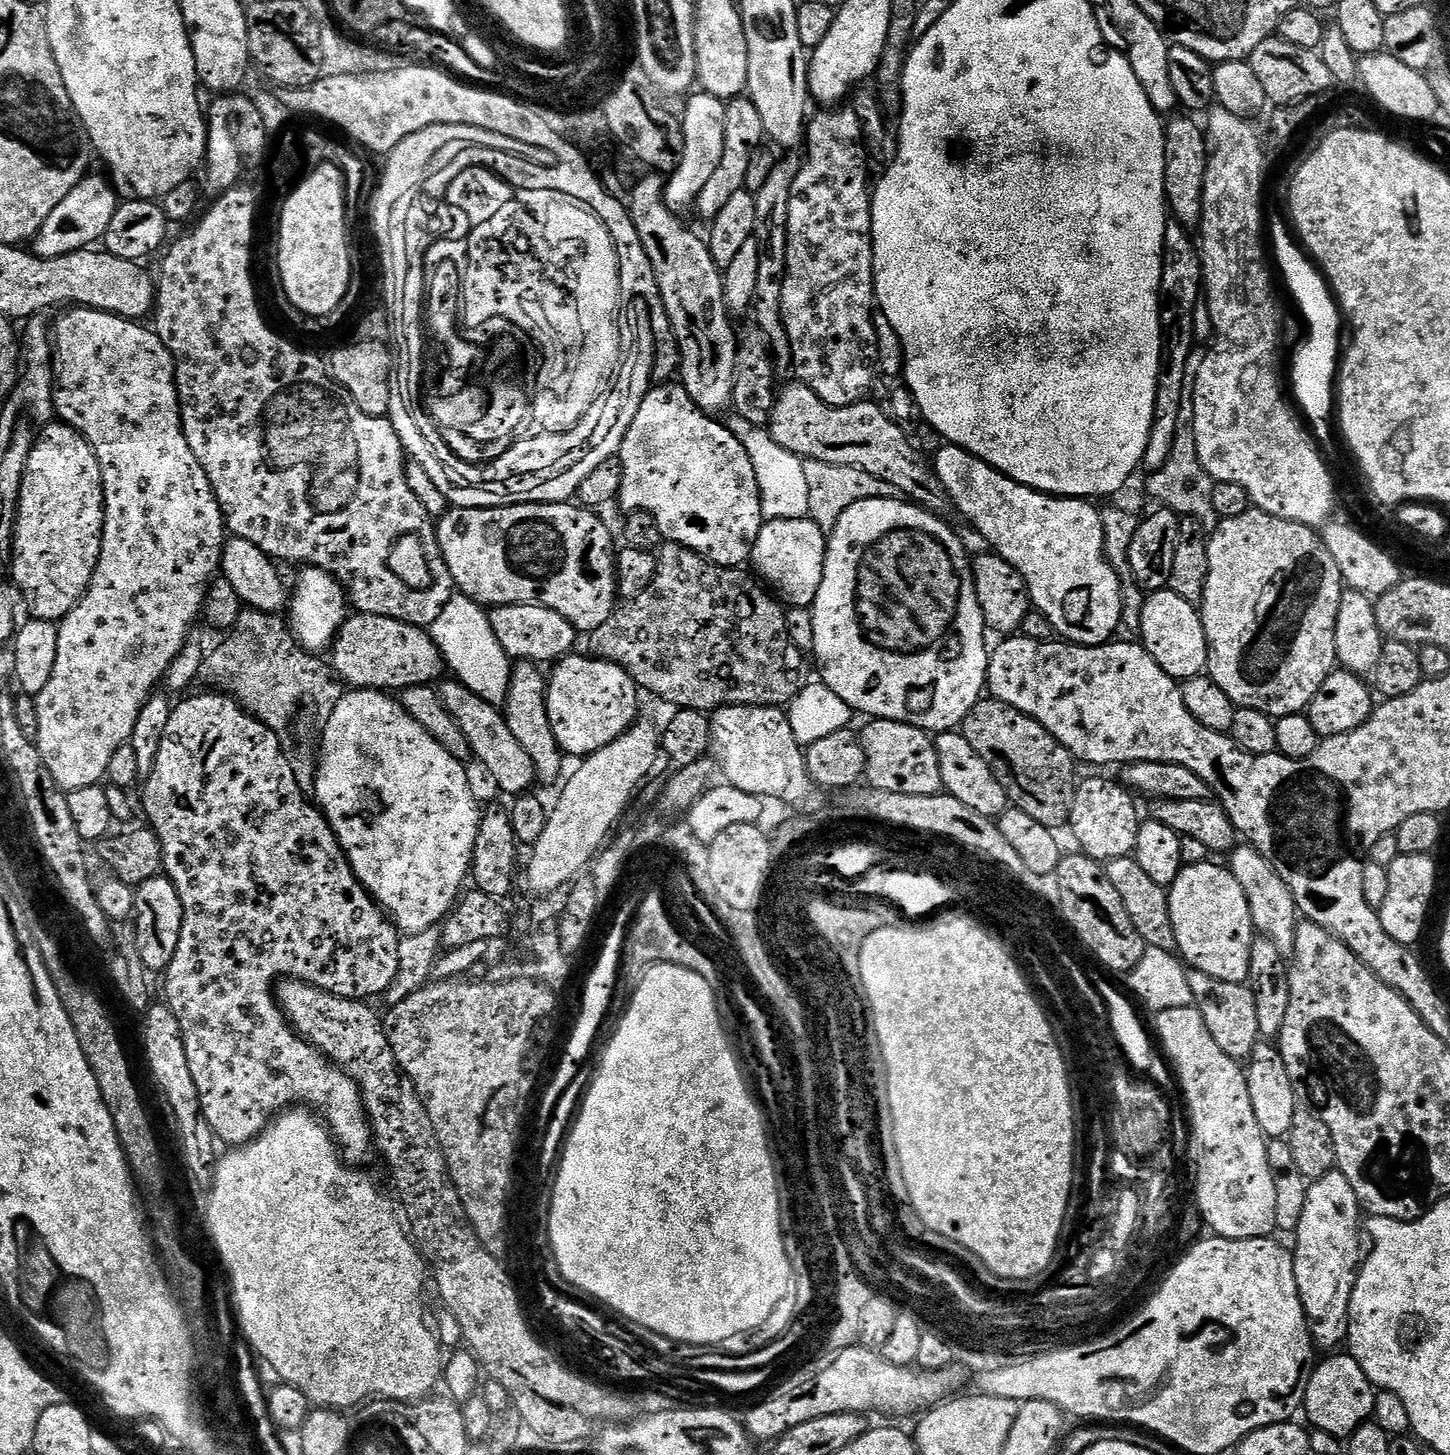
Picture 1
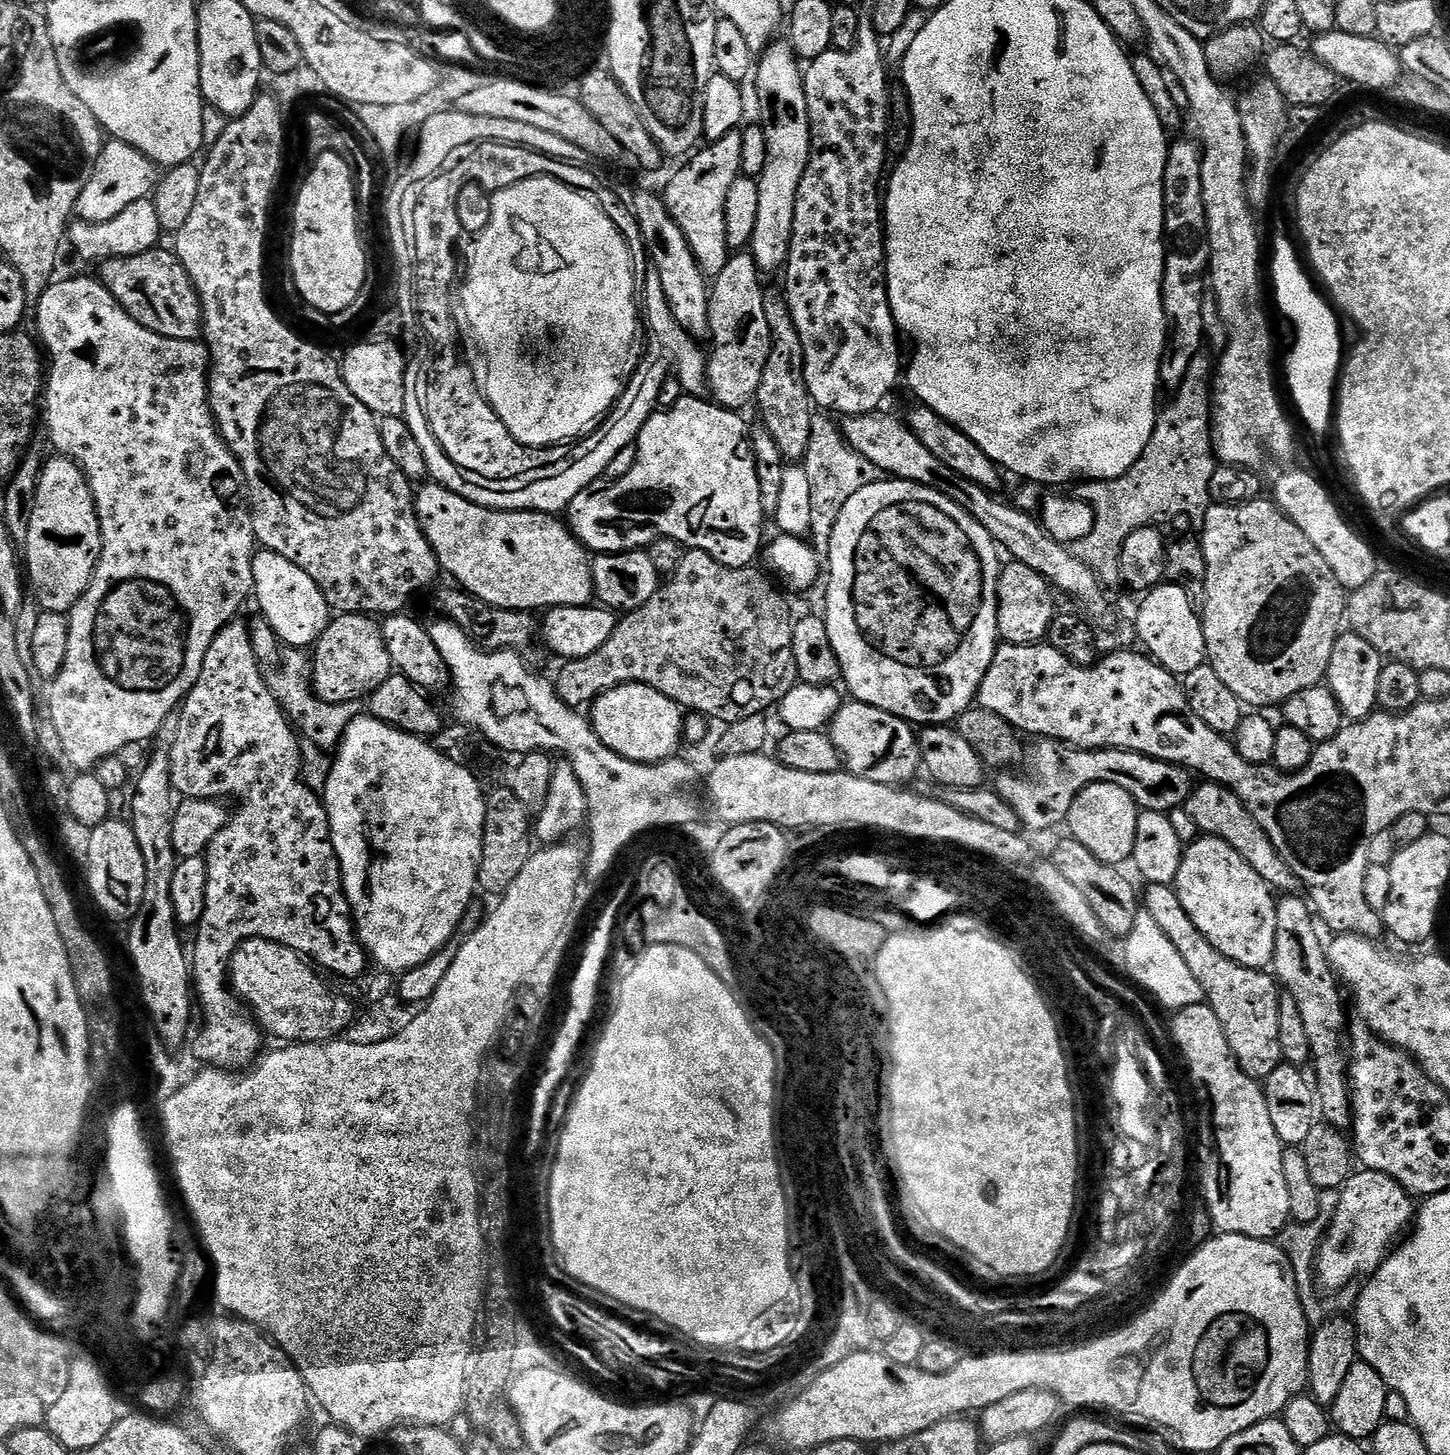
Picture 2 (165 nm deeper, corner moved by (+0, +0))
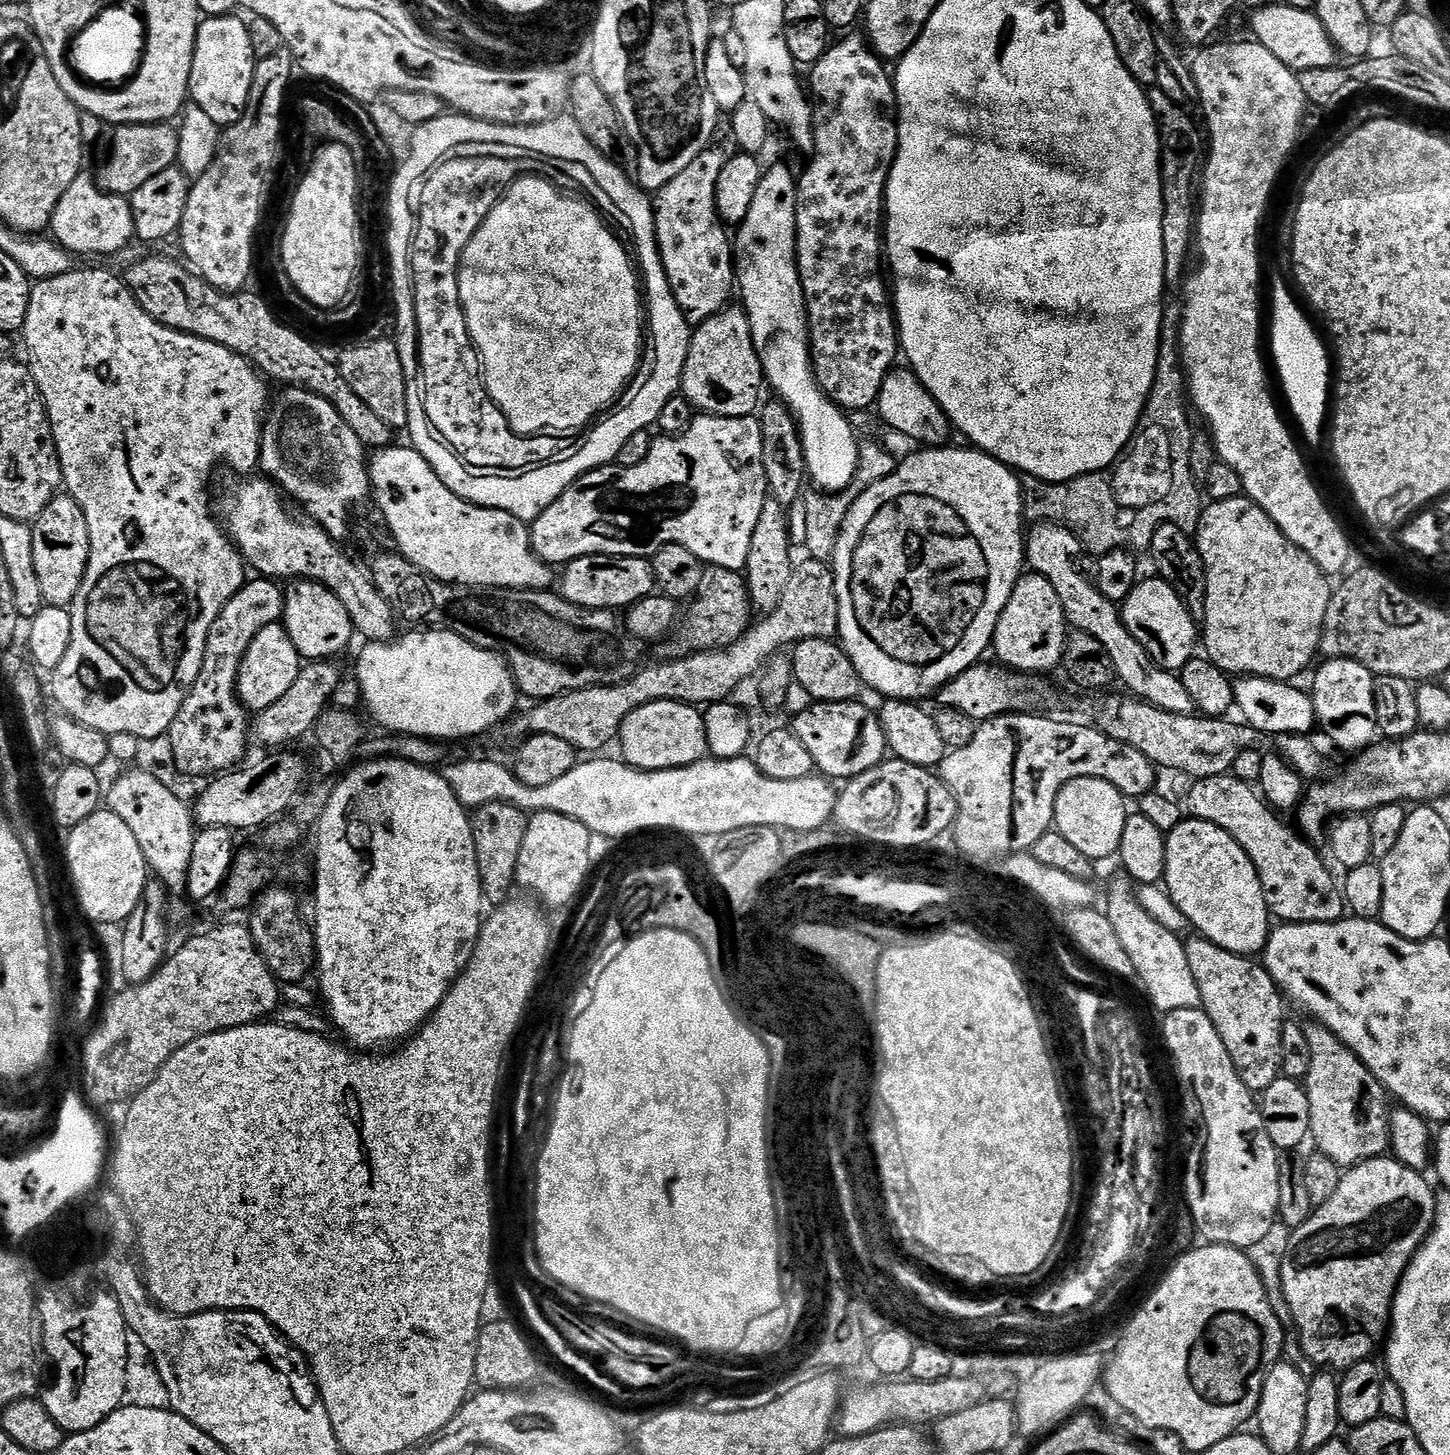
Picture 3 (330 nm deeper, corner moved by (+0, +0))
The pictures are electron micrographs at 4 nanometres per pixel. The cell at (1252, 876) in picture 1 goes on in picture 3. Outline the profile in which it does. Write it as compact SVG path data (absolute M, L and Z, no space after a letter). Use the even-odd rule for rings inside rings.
M1308 1022L1304 1028L1304 1039L1302 1039L1304 1047L1308 1048L1310 1054L1310 1074L1306 1081L1308 1097L1310 1098L1310 1126L1312 1127L1310 1136L1314 1141L1315 1147L1328 1155L1335 1164L1341 1166L1355 1166L1361 1164L1363 1160L1374 1160L1378 1156L1385 1155L1389 1151L1388 1143L1388 1117L1390 1115L1390 1097L1385 1092L1384 1087L1378 1082L1378 1078L1374 1078L1374 1074L1370 1074L1370 1070L1363 1062L1354 1054L1354 1050L1347 1048L1339 1038L1335 1036L1328 1028L1324 1028L1321 1024Z

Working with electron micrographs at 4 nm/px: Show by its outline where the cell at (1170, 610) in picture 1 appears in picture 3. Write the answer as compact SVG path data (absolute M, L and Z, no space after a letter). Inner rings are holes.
M1141 579L1122 602L1124 625L1138 642L1142 642L1156 664L1168 672L1179 673L1186 662L1194 659L1195 652L1192 651L1198 648L1198 620L1166 581L1151 579Z

